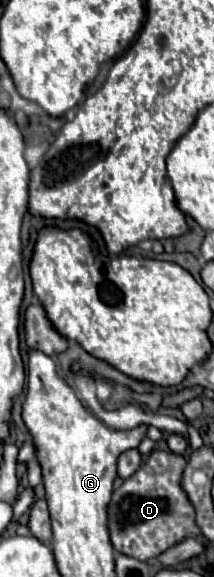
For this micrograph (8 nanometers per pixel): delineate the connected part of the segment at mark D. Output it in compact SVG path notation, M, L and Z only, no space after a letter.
M152 451L142 467L114 489L108 505L108 531L112 547L138 561L156 559L160 553L178 545L190 535L198 535L196 511L182 489L182 473L186 459L172 451Z

